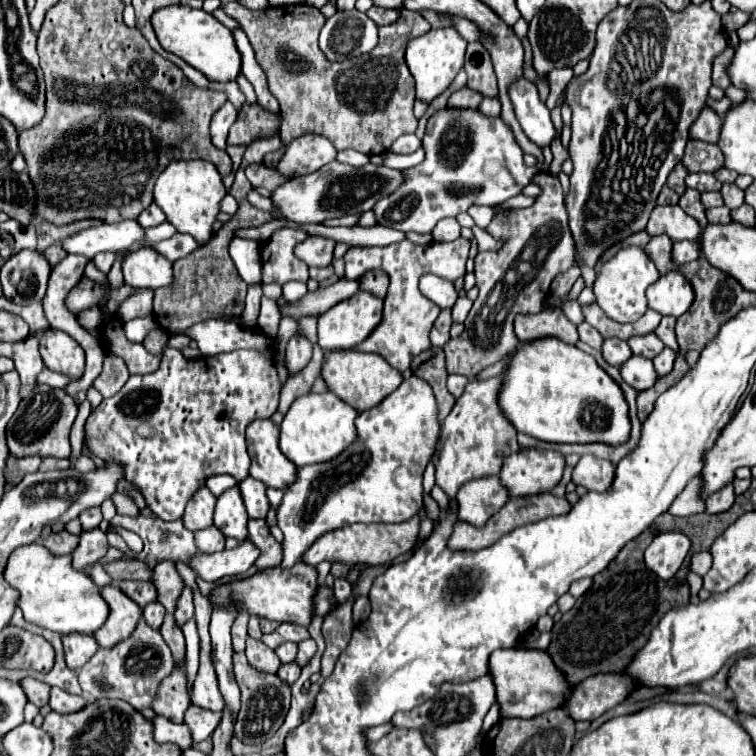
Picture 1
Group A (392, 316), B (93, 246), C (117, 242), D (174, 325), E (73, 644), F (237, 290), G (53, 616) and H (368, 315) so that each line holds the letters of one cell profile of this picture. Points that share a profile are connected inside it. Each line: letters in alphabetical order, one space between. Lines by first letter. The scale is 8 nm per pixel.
A
B C
D F
E
G
H

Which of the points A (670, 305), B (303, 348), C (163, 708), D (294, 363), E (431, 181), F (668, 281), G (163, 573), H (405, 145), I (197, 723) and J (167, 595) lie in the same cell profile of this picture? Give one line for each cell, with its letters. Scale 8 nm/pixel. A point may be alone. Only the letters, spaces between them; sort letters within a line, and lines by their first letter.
A F
B D
C
E
G J
H
I

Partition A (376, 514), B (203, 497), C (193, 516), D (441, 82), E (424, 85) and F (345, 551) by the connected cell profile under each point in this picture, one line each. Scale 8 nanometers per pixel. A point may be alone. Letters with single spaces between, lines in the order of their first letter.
A
B C
D E
F

